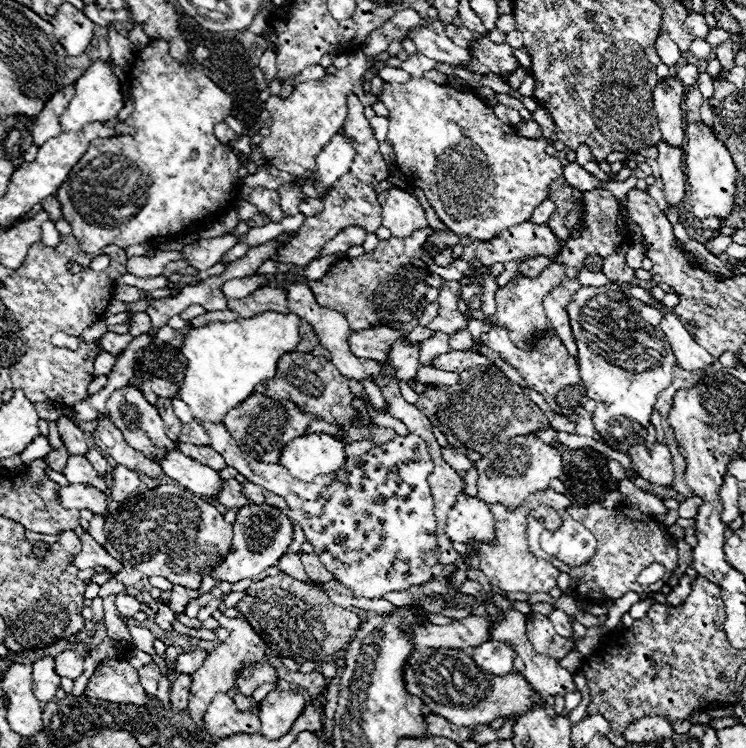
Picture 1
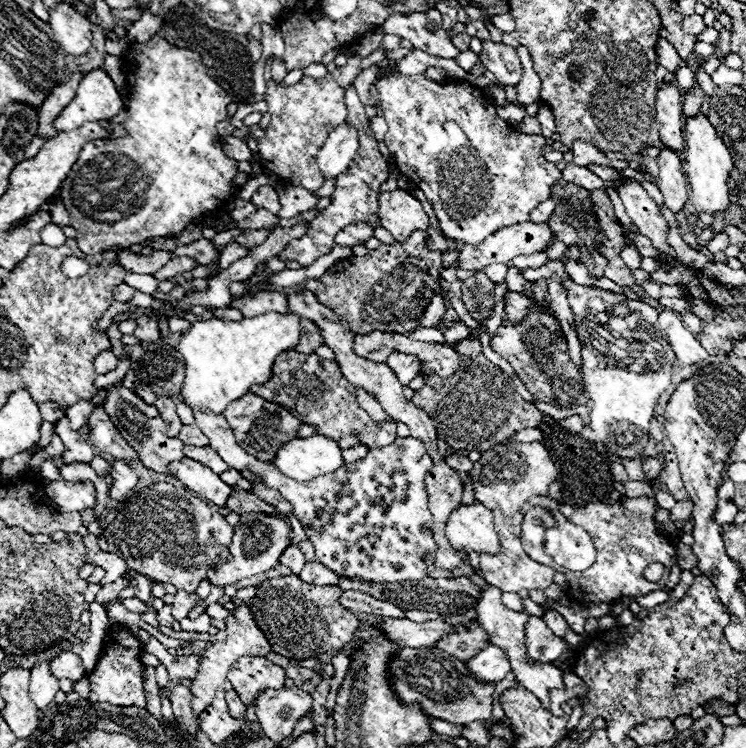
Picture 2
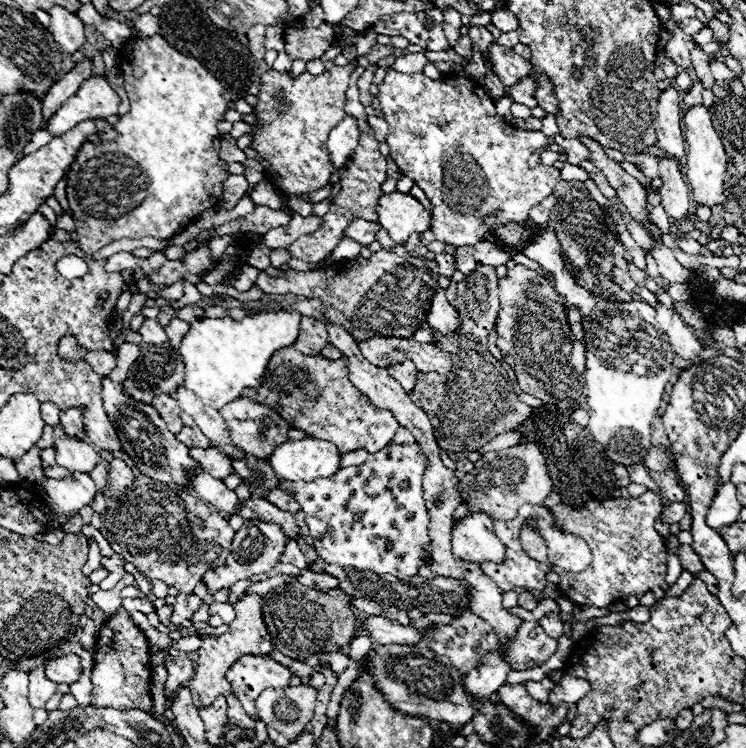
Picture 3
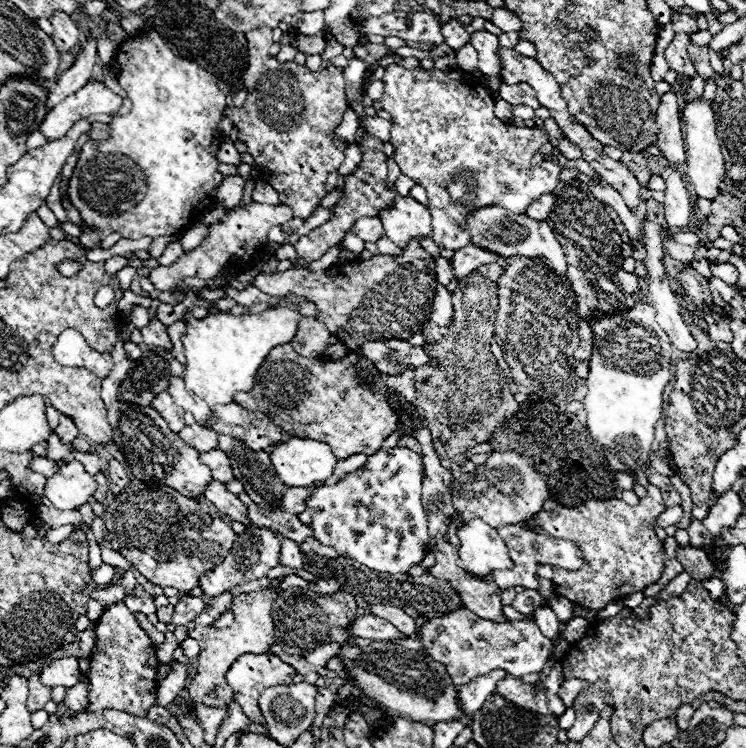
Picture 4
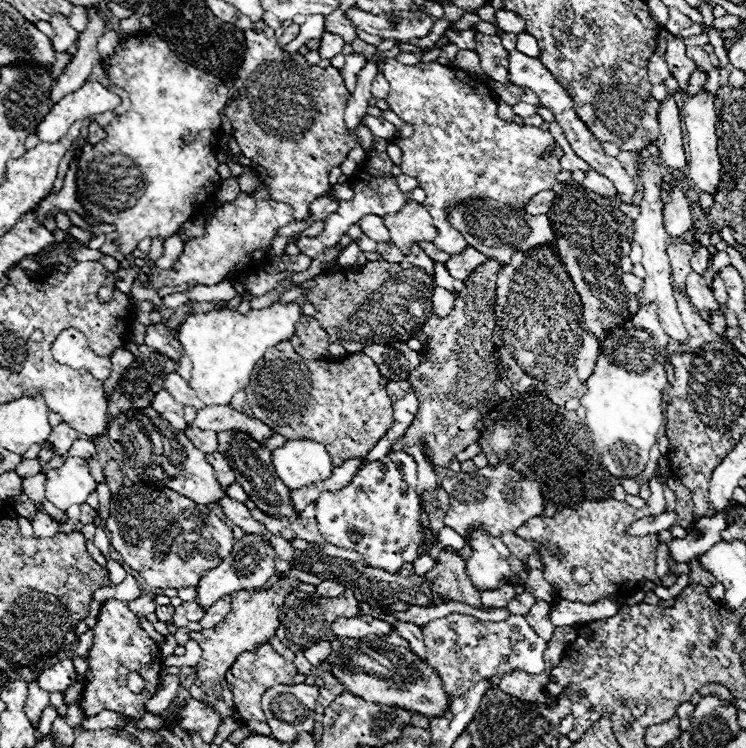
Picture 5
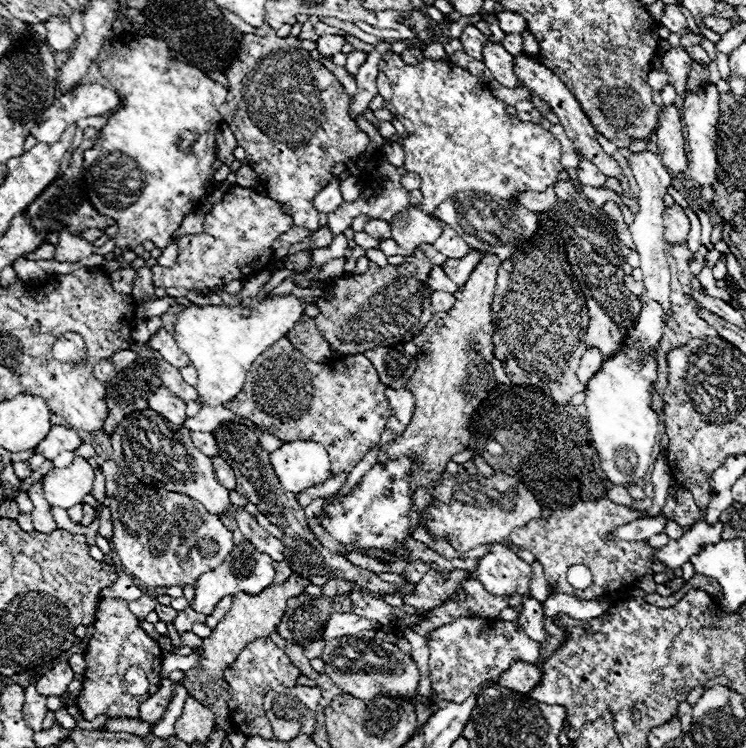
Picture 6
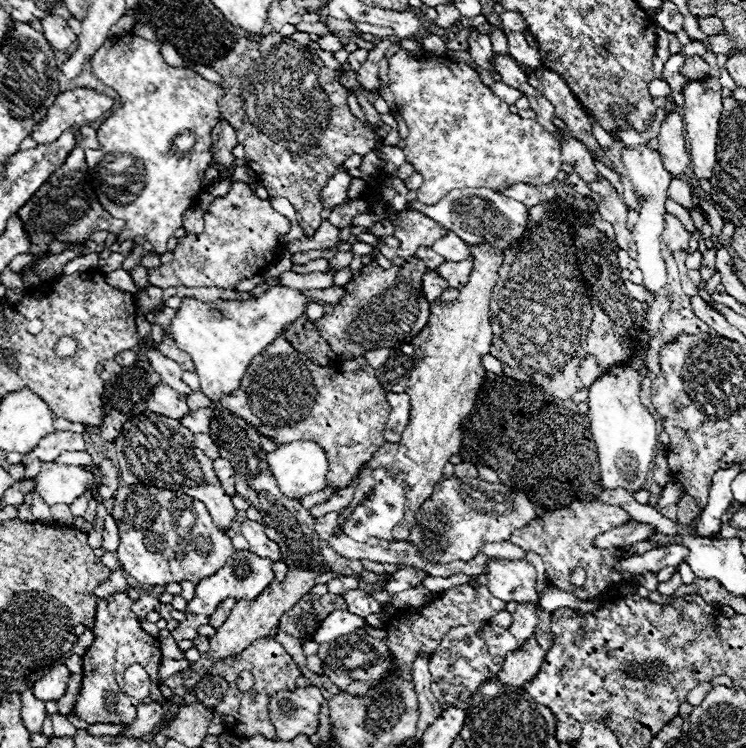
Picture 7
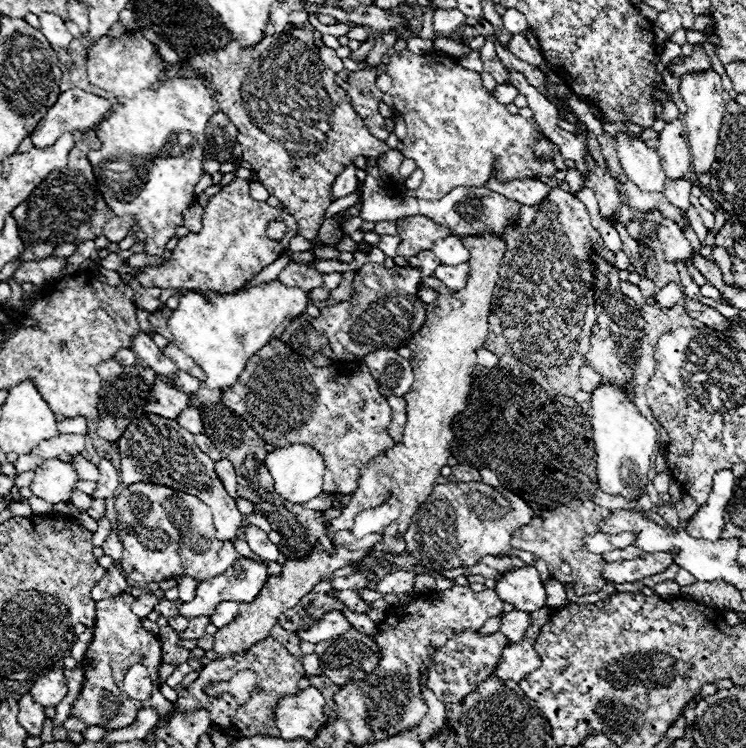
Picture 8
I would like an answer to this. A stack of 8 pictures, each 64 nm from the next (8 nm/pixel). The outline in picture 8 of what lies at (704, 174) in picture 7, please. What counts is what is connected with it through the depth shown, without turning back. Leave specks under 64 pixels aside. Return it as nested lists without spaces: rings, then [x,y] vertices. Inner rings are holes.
[[[704,70],[698,74],[684,74],[680,82],[680,96],[684,98],[688,110],[682,118],[686,132],[688,132],[688,144],[690,144],[690,154],[692,154],[692,166],[696,174],[710,172],[712,162],[716,160],[714,152],[718,146],[718,132],[722,126],[724,118],[724,88],[722,88],[722,78],[720,74],[712,70]]]

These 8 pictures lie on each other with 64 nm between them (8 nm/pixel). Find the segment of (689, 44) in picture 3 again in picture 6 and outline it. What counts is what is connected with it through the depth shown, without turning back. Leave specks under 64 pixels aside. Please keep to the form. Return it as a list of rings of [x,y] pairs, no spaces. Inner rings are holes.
[[[668,48],[668,52],[662,58],[662,66],[668,72],[668,80],[674,84],[678,96],[686,94],[686,78],[692,66],[692,58],[686,54],[686,50],[680,48]]]

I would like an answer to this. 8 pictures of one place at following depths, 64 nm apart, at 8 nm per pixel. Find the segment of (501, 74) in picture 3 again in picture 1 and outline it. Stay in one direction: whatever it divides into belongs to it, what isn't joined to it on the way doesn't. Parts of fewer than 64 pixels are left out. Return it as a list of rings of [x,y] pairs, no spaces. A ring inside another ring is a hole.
[[[482,36],[478,40],[472,40],[468,48],[480,64],[484,64],[486,68],[490,68],[496,74],[512,72],[518,64],[518,60],[514,58],[512,48],[508,44],[494,44],[486,36]]]

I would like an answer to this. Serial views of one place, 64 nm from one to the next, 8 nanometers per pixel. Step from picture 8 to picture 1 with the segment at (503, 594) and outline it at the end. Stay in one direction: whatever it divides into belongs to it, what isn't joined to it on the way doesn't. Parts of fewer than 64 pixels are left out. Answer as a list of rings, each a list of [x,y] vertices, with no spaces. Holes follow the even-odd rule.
[[[460,492],[446,518],[446,536],[454,542],[492,542],[494,518],[488,504],[478,496],[466,496]]]

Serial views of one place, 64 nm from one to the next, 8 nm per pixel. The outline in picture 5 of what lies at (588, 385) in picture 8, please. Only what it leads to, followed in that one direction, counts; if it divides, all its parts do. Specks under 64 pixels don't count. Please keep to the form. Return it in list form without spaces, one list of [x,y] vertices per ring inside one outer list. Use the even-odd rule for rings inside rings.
[[[584,332],[582,334],[582,348],[580,348],[578,356],[576,356],[576,372],[578,372],[578,378],[582,382],[588,380],[588,376],[592,374],[598,354],[600,354],[600,348],[598,348],[598,342],[596,342],[594,334]]]

